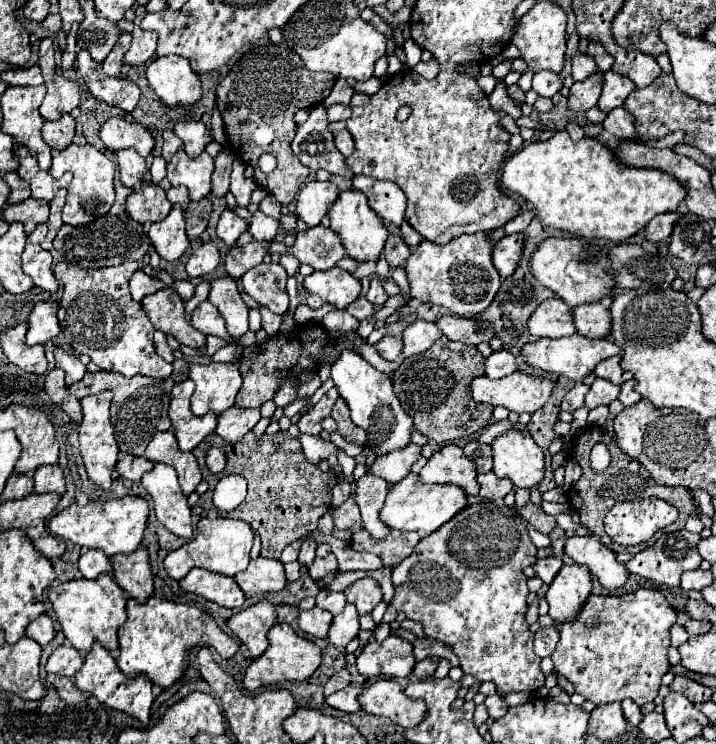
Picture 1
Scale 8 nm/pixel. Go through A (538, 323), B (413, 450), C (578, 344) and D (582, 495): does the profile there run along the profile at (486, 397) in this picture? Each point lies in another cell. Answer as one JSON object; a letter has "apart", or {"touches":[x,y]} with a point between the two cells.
{"A":"apart","B":"apart","C":{"touches":[546,375]},"D":"apart"}

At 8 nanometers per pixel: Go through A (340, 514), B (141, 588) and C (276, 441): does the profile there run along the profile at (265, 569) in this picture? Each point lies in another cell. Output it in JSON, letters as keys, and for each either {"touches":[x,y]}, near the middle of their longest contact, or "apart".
{"A":"apart","B":"apart","C":{"touches":[269,558]}}

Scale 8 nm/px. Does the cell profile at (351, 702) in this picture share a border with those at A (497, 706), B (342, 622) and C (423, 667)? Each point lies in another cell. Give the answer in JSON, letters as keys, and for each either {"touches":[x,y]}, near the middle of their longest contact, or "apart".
{"A":"apart","B":"apart","C":"apart"}

